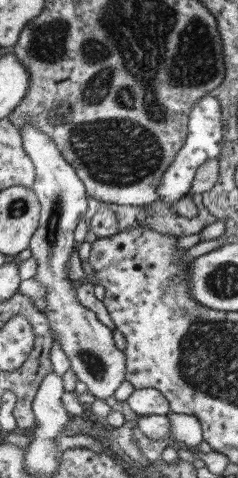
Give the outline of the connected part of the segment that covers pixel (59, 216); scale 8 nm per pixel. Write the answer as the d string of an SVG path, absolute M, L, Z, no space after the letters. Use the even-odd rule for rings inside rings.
M25 119L25 122L27 123L22 126L23 129L21 129L20 134L23 148L25 148L25 152L30 156L35 166L35 184L32 189L35 191L41 205L39 226L37 226L37 230L31 236L29 248L33 258L37 261L36 275L34 277L37 281L45 284L45 289L47 289L46 300L48 308L43 314L49 320L50 329L57 333L62 350L65 351L65 355L71 361L71 370L75 377L87 385L87 392L89 392L90 396L106 399L109 396L114 396L115 390L126 380L127 360L124 352L115 347L113 332L105 324L101 324L95 313L80 304L76 298L77 288L73 286L75 280L71 280L68 277L69 260L72 252L78 246L73 238L73 232L75 232L75 228L77 228L77 224L81 220L86 220L86 212L89 206L87 189L85 189L83 181L77 175L77 171L61 155L61 151L55 145L55 141L41 131L37 125L33 125L31 121Z

